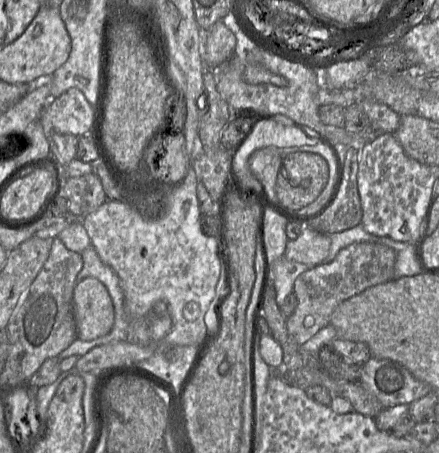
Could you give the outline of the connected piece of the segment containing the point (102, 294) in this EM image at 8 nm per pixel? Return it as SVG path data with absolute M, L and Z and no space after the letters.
M86 277L77 282L73 292L77 338L91 341L107 335L114 324L114 307L105 285Z

